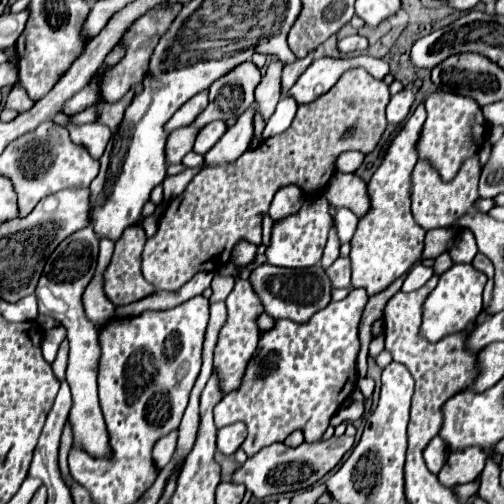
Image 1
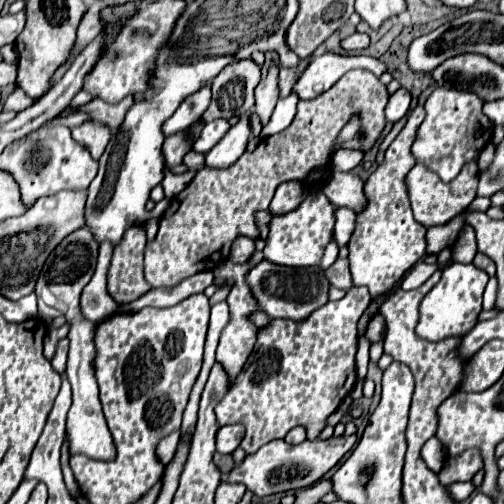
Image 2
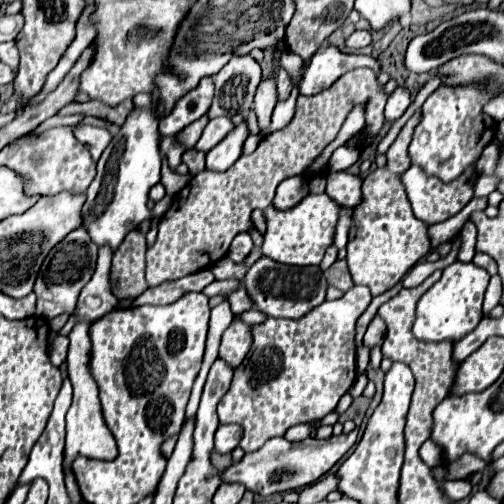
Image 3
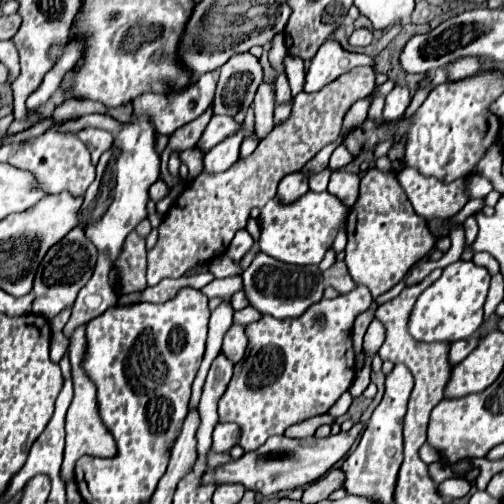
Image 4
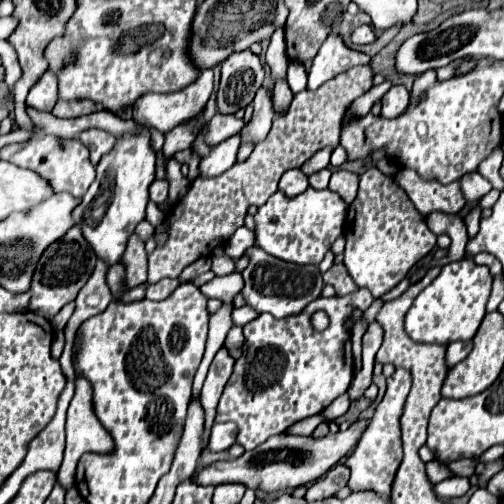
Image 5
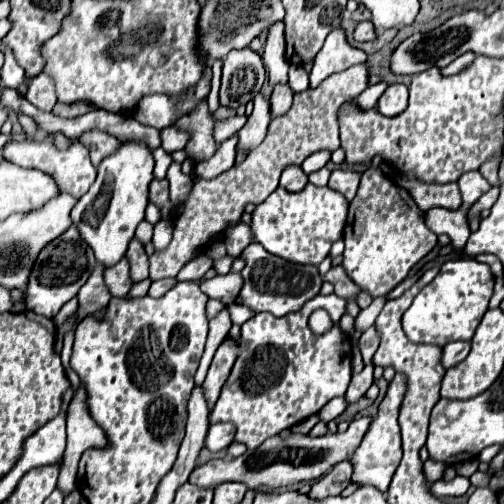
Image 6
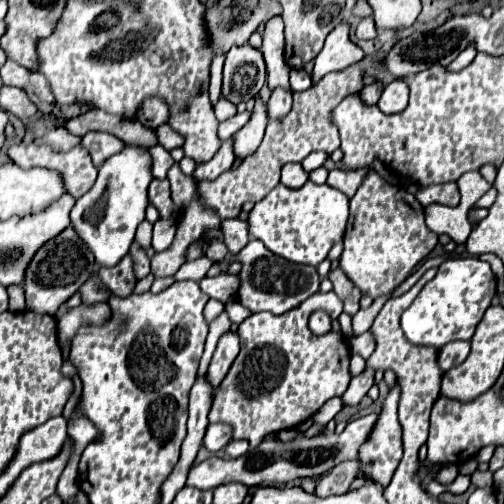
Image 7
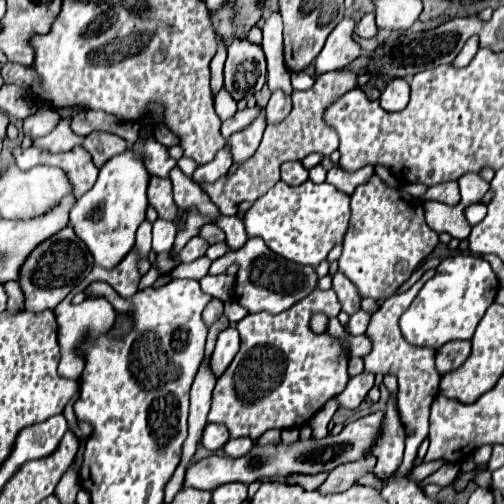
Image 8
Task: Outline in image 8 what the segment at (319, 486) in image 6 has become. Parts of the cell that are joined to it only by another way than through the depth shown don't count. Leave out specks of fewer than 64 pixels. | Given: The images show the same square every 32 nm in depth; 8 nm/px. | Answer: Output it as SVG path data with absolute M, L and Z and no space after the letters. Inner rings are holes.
M368 456L368 458L360 458L356 462L336 466L328 474L328 478L318 486L318 492L320 494L334 494L334 492L348 490L360 476L364 476L368 472L368 468L372 468L372 464L376 464L376 462Z

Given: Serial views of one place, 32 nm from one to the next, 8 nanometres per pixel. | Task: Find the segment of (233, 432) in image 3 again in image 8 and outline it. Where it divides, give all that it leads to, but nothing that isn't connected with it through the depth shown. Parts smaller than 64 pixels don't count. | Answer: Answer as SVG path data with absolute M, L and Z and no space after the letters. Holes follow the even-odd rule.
M206 424L204 436L202 436L202 446L208 448L210 452L220 450L226 442L230 440L230 432L224 424Z

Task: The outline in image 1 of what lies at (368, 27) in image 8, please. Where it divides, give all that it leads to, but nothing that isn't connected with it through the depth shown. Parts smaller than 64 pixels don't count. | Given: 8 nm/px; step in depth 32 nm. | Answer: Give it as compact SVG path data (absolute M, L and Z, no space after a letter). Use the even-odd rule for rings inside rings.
M356 34L356 36L348 36L348 38L338 40L336 48L338 48L338 52L342 52L342 54L354 52L354 50L366 50L366 48L368 48L368 40L366 40L364 36Z

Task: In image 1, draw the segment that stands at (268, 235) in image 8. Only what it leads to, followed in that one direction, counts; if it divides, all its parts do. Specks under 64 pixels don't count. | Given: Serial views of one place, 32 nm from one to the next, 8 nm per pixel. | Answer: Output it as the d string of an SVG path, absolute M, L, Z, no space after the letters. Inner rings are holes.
M324 196L320 200L306 200L300 208L300 212L278 220L272 230L272 242L266 250L266 256L270 258L272 266L282 266L282 268L310 268L316 266L322 258L322 250L326 246L328 230L332 228L332 218L328 212L328 202Z

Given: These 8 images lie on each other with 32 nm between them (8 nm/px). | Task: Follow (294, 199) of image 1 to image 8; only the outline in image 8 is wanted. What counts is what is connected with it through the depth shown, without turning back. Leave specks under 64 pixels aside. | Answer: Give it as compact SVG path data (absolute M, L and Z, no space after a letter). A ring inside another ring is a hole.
M288 162L282 166L282 182L288 186L300 186L308 180L308 170L300 162Z

